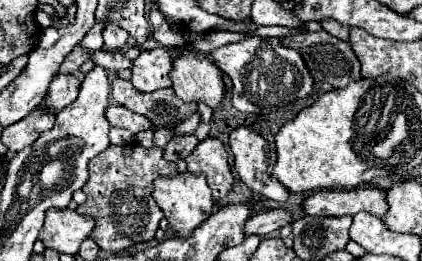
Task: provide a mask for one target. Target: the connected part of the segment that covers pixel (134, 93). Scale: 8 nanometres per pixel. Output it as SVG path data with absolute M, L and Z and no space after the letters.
M116 78L112 82L112 98L128 110L146 116L160 128L172 128L178 120L188 118L198 110L196 104L188 104L176 96L172 88L156 92L138 92L130 80Z

